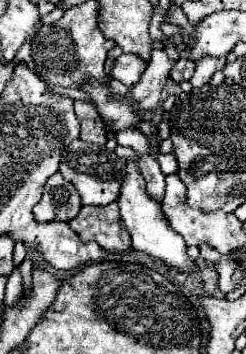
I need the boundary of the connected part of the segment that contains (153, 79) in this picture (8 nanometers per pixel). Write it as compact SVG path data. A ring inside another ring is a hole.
M154 48L148 68L144 70L140 82L130 90L132 100L140 110L154 110L160 104L160 92L168 80L168 74L176 60L170 60L164 48Z

